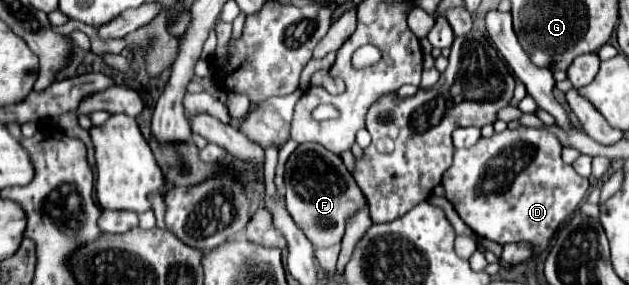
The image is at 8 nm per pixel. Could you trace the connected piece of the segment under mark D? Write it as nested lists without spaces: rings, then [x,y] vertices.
[[[518,127],[480,139],[474,147],[454,151],[454,161],[442,177],[444,197],[478,237],[500,245],[530,241],[540,253],[590,185],[562,161],[560,153],[560,141],[544,129]]]

